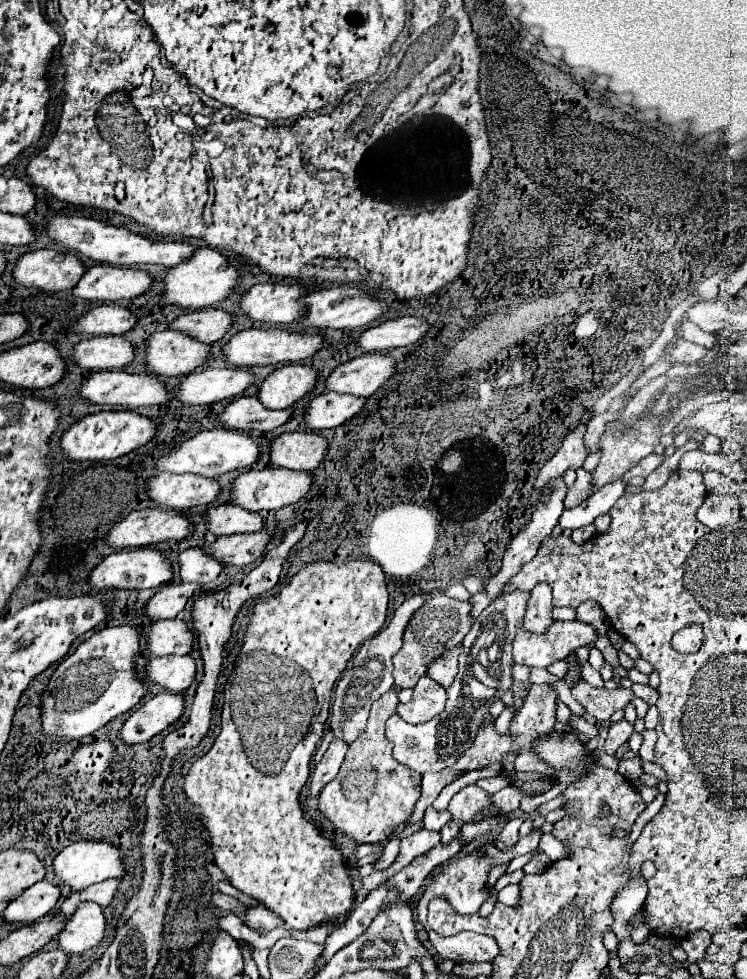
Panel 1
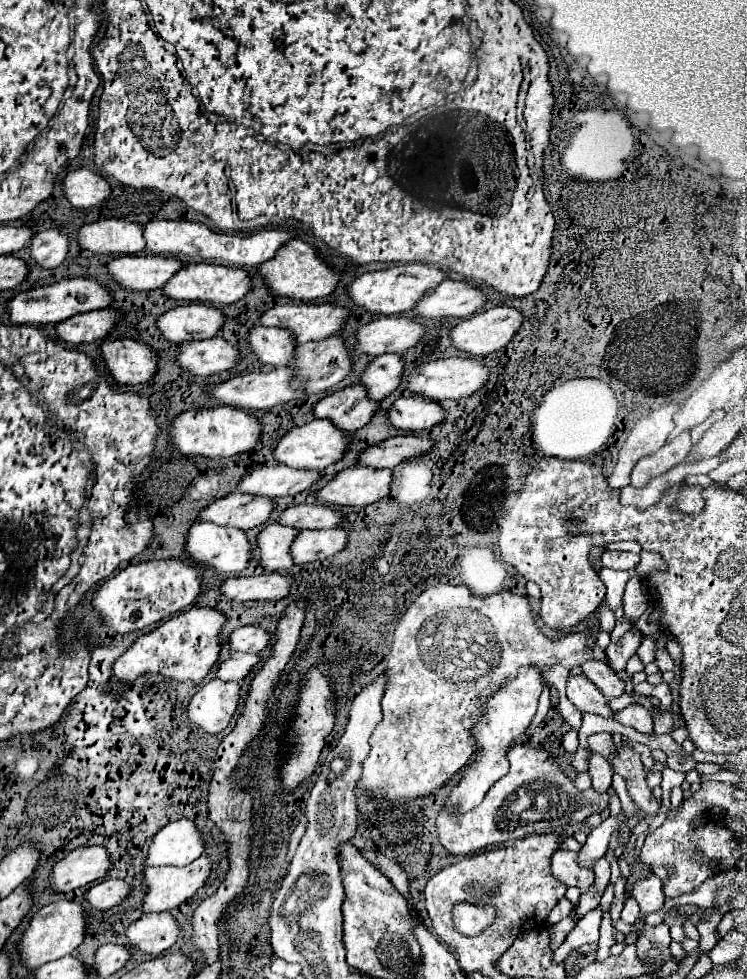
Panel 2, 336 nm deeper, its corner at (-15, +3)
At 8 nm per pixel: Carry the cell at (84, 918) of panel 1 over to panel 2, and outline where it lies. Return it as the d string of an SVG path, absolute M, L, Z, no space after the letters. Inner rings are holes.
M171 912L143 914L127 928L127 940L135 950L147 954L163 954L179 938L179 924Z

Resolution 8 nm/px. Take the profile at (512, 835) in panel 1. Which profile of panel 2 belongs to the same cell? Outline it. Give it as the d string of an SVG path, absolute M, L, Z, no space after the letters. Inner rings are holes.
M559 850L559 854L555 854L555 858L551 858L551 870L567 886L577 886L581 890L581 894L585 894L593 886L593 880L595 880L593 870L579 866L577 854L567 852L567 850Z

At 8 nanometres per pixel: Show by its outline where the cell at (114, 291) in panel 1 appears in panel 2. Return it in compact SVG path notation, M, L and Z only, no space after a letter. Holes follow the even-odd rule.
M187 264L167 286L163 288L165 296L185 302L203 302L203 304L233 304L245 298L251 292L251 276L243 268L229 268L217 264Z

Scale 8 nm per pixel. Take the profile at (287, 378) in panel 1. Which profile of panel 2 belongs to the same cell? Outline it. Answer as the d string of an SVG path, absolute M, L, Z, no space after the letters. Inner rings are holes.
M381 354L365 370L365 374L361 376L361 384L367 386L371 398L383 400L401 386L403 370L405 360L399 354Z

